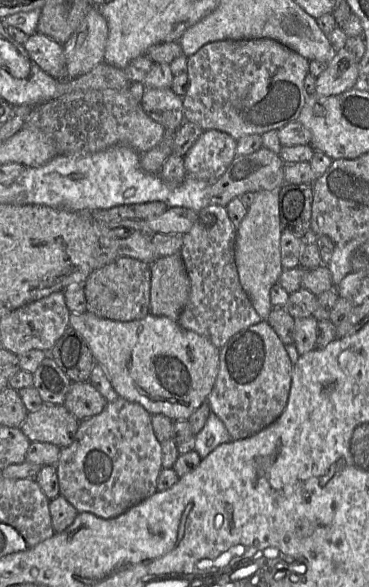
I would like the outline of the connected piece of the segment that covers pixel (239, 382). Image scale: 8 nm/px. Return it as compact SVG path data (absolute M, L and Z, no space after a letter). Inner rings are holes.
M266 320L241 330L220 348L219 371L207 403L211 411L224 423L231 440L250 437L276 421L288 401L293 366L285 345Z

